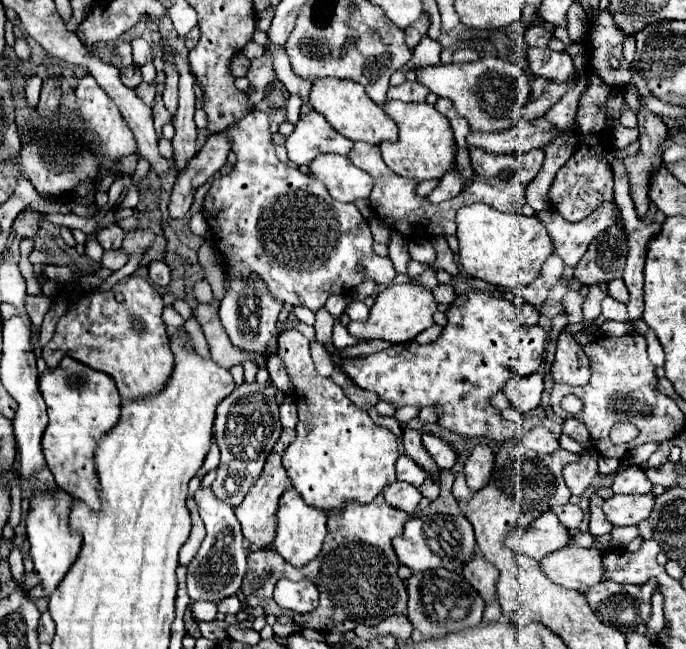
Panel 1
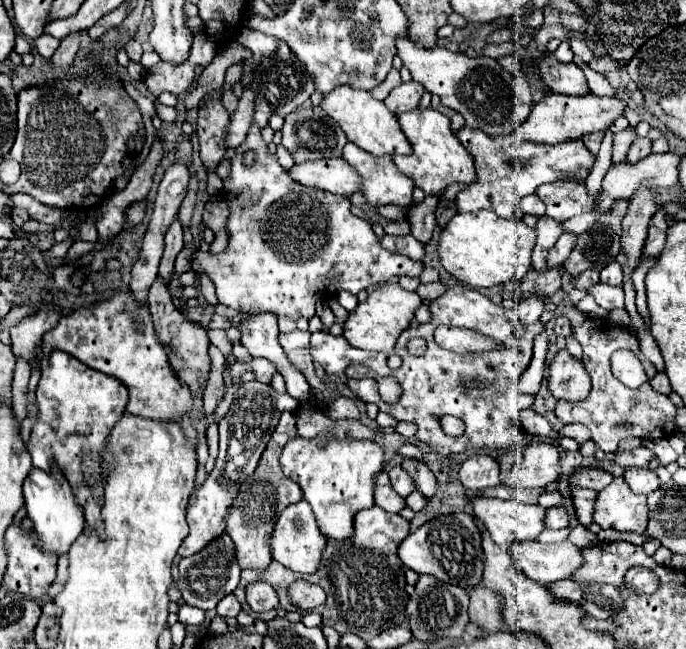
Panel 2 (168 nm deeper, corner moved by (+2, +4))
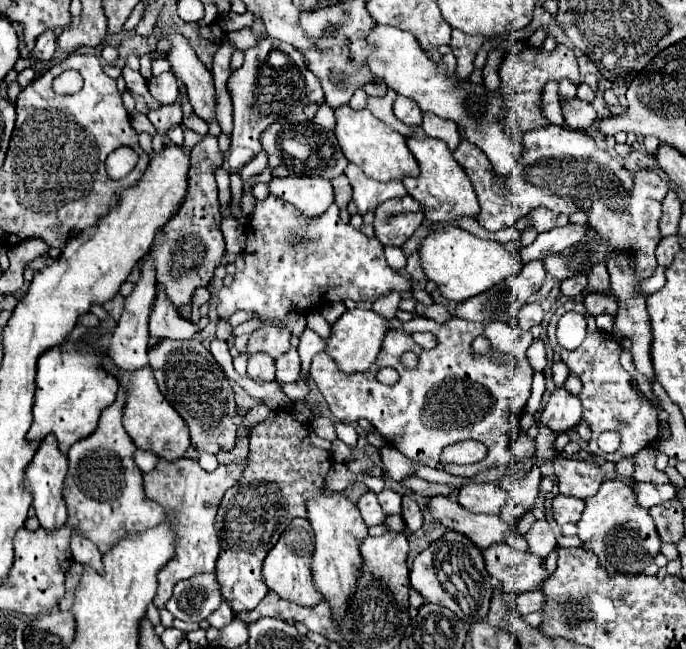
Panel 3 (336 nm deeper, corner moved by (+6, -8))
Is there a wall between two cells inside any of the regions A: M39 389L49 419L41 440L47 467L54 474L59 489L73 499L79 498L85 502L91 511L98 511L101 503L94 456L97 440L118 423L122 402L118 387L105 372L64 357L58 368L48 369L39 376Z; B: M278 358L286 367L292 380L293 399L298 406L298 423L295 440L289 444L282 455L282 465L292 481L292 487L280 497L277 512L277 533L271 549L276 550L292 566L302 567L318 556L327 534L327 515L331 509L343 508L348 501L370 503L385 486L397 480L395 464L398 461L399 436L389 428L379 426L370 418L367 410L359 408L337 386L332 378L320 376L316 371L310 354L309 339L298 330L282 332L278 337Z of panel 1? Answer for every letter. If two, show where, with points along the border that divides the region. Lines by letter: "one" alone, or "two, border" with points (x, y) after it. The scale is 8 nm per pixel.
A: one
B: two, border (293, 484), (295, 490), (306, 503), (319, 507), (327, 514)

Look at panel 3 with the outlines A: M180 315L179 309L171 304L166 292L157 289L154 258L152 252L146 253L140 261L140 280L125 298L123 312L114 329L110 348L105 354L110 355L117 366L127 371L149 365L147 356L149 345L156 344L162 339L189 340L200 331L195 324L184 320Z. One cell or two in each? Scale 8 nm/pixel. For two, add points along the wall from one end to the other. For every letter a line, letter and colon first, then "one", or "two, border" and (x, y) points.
A: two, border (158, 290), (155, 293), (148, 317), (149, 344)

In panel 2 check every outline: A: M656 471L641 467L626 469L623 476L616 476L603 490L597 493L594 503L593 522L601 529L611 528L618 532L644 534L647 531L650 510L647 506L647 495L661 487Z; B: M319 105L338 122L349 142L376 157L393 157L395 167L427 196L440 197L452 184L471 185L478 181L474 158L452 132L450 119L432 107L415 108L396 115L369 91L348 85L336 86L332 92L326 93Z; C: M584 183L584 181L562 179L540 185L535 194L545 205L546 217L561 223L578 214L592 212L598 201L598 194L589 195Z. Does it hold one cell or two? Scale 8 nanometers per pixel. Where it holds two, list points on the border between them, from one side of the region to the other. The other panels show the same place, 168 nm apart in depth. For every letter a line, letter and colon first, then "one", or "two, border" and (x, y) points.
A: two, border (623, 476), (627, 485), (635, 493), (646, 495)
B: two, border (397, 115), (397, 122), (409, 141), (411, 150), (408, 154), (397, 154), (393, 157)
C: one

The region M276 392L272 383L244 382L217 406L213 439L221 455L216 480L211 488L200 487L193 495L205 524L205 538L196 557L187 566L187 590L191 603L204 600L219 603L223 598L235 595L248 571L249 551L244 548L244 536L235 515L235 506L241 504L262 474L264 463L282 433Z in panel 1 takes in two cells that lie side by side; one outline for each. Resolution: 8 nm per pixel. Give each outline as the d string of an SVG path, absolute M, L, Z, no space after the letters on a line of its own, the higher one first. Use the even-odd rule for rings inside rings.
M256 381L249 384L244 382L217 406L213 439L221 455L211 489L217 499L232 507L240 505L248 495L282 433L276 392L272 383L261 385Z
M210 487L198 488L193 499L196 500L198 513L205 524L205 538L196 557L187 566L188 595L191 603L204 600L219 603L223 598L235 595L241 587L242 579L248 571L249 551L244 548L244 536L235 515L235 507L217 499Z

